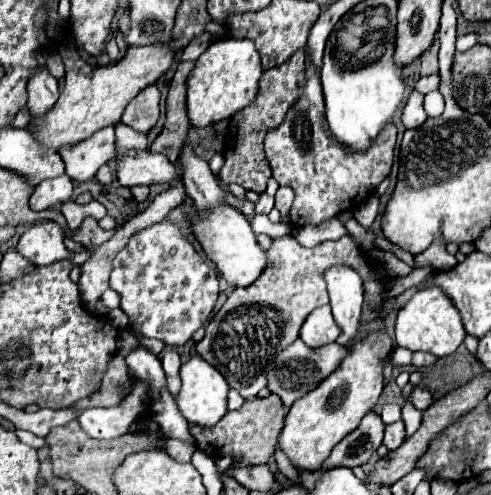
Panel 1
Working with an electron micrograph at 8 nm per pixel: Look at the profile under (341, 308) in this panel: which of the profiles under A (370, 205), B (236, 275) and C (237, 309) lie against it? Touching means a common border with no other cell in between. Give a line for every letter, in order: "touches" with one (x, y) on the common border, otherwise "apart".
A: apart
B: apart
C: touches (354, 270)

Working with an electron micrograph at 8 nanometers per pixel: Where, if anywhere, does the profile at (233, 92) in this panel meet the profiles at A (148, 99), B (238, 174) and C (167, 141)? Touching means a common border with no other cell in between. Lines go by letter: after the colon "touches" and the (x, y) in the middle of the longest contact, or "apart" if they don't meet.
A: apart
B: touches (255, 96)
C: touches (186, 94)

